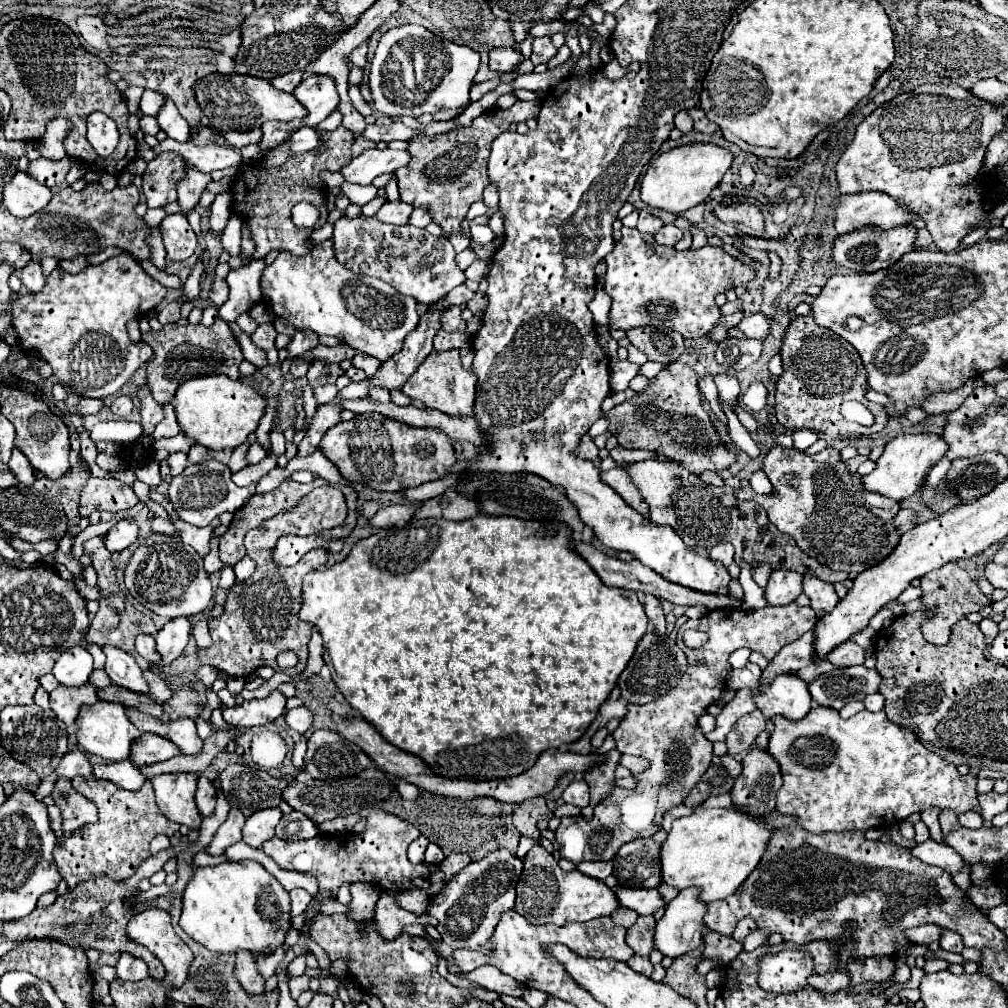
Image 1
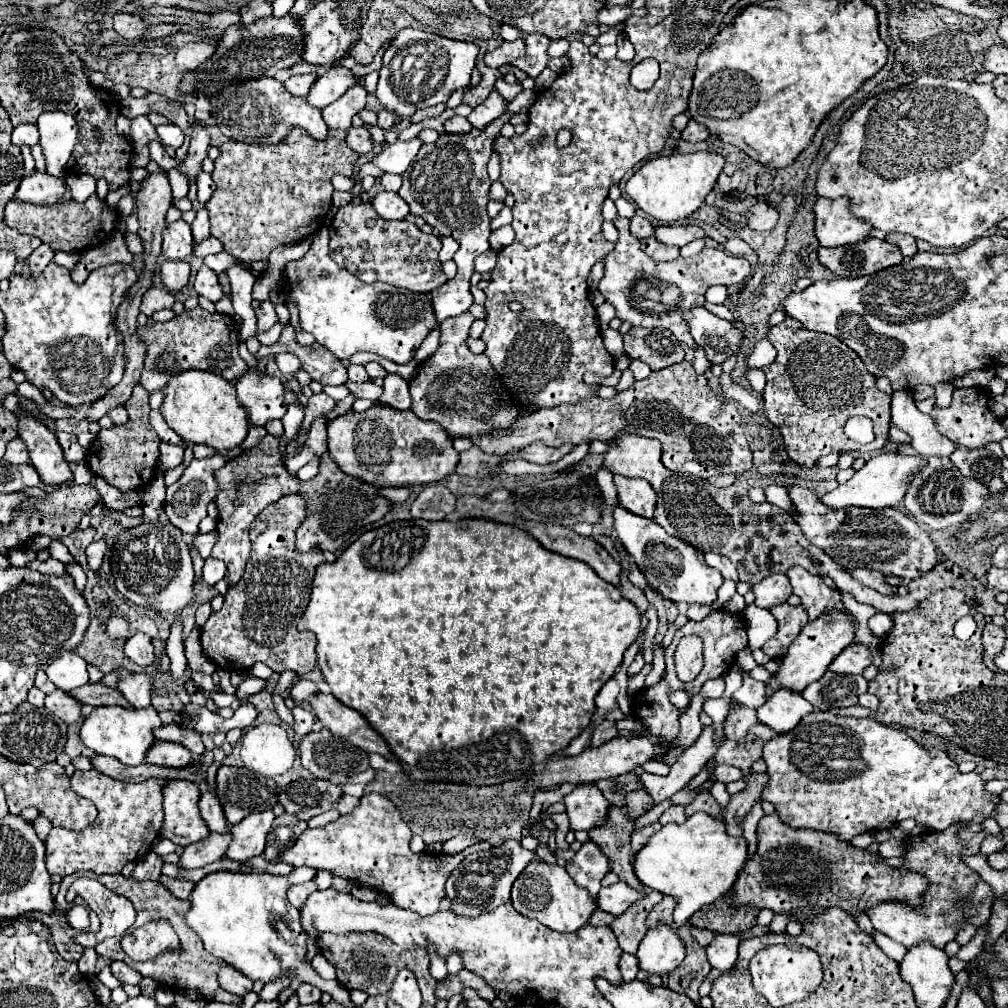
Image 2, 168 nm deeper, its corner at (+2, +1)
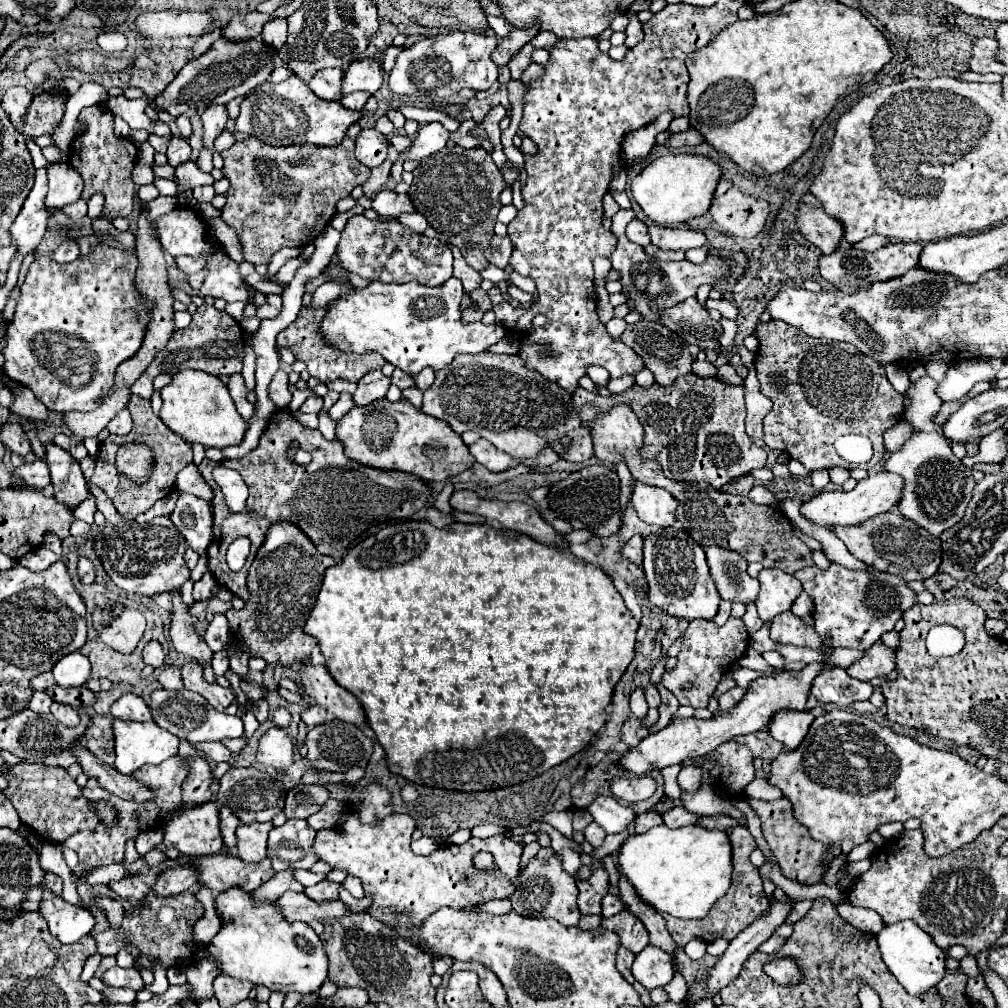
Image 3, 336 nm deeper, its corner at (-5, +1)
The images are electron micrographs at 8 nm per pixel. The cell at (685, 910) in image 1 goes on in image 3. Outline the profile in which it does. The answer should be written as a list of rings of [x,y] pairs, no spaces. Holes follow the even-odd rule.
[[[646,946],[636,954],[630,968],[636,982],[640,982],[648,992],[654,988],[664,988],[674,976],[674,958],[656,946]]]

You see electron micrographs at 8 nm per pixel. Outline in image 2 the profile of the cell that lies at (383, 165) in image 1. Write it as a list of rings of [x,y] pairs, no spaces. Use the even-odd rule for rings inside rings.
[[[413,138],[409,142],[395,142],[395,144],[389,144],[387,150],[379,152],[377,156],[373,156],[373,164],[377,168],[381,168],[383,172],[393,172],[393,174],[403,174],[409,164],[413,162],[417,150],[421,146],[421,140],[419,138]]]

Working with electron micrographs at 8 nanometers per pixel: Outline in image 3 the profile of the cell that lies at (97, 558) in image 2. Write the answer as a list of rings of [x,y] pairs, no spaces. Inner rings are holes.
[[[88,558],[78,560],[78,578],[82,584],[92,584],[94,582],[94,566]]]

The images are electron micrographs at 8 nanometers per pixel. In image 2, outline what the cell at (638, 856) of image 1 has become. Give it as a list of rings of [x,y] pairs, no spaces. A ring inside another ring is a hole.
[[[655,822],[651,826],[645,826],[645,828],[637,830],[637,832],[633,832],[633,836],[631,836],[631,850],[633,850],[633,854],[637,854],[645,846],[645,840],[649,840],[649,836],[653,832],[659,832],[659,830],[661,830],[661,824]]]

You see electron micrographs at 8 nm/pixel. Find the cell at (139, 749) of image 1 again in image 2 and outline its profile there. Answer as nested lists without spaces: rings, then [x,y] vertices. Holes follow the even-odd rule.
[[[157,740],[153,742],[153,748],[149,748],[145,762],[169,766],[169,768],[183,768],[193,762],[193,754],[187,748],[183,748],[181,744]]]

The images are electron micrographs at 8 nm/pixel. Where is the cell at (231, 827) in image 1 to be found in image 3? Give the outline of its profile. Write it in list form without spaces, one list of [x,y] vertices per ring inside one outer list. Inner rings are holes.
[[[190,866],[172,868],[160,876],[160,880],[154,886],[154,894],[160,898],[178,896],[188,888],[192,888],[194,884],[196,884],[196,872]]]

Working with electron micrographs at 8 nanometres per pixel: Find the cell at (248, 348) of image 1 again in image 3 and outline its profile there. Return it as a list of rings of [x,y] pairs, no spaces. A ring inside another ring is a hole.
[[[327,282],[319,286],[313,294],[313,299],[310,304],[311,308],[318,308],[326,306],[333,299],[349,294],[354,290],[354,287],[349,284],[344,286],[335,282]]]

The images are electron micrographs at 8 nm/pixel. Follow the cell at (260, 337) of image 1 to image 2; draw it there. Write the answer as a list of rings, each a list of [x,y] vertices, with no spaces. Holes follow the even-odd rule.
[[[265,300],[259,310],[257,310],[257,332],[265,332],[269,330],[273,324],[277,324],[277,314],[275,314],[275,308],[271,304],[271,300]]]

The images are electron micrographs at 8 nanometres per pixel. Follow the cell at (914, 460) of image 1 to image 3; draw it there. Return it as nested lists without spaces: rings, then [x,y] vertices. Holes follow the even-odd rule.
[[[878,472],[868,476],[866,480],[860,480],[856,484],[854,490],[844,492],[844,490],[834,490],[834,492],[822,492],[818,496],[814,496],[812,500],[804,502],[800,506],[800,514],[816,526],[824,526],[824,528],[834,528],[834,526],[856,526],[862,524],[864,520],[888,512],[890,508],[894,508],[902,496],[902,478],[898,474],[892,472]]]

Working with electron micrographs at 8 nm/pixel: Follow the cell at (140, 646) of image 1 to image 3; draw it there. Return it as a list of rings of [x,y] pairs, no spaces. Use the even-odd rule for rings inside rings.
[[[150,642],[144,648],[144,664],[150,664],[154,668],[164,666],[164,650],[162,650],[162,646],[158,642]]]

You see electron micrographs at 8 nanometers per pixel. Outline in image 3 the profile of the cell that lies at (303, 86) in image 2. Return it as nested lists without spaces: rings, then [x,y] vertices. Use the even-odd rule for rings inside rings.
[[[326,68],[326,70],[320,70],[308,82],[308,86],[318,98],[338,102],[338,100],[342,100],[342,94],[340,94],[342,78],[344,78],[344,68]]]

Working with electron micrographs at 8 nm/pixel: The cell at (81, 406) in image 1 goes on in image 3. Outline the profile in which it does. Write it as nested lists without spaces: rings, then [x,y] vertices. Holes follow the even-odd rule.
[[[14,388],[14,402],[10,404],[10,410],[22,418],[30,418],[30,420],[46,420],[48,410],[46,406],[32,394],[32,390],[28,388]]]

